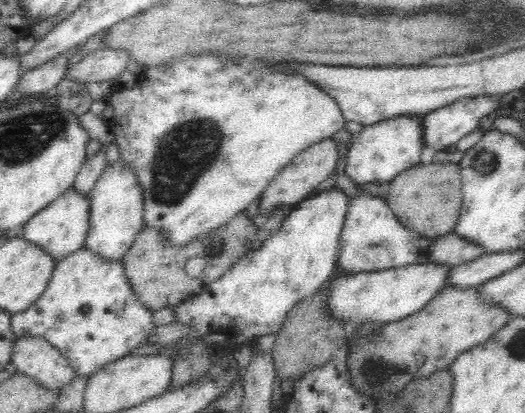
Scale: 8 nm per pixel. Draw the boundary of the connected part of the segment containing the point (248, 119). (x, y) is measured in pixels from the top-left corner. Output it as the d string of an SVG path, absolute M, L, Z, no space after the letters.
M187 54L181 60L167 63L167 66L159 68L145 69L138 75L137 88L117 87L109 95L108 101L113 103L115 108L115 143L119 147L119 161L121 165L133 169L133 176L137 177L137 183L141 189L141 198L143 199L143 226L157 229L163 236L165 245L175 245L183 247L200 238L201 235L216 231L219 227L226 225L229 220L243 212L253 200L259 198L264 188L277 176L278 172L290 160L305 151L309 146L330 138L333 133L337 133L344 128L346 123L339 105L333 101L331 95L325 91L315 88L313 83L307 82L301 76L285 76L285 74L275 74L271 72L271 62L267 60L251 60L251 58L241 58L239 62L235 60L223 60L213 54Z

